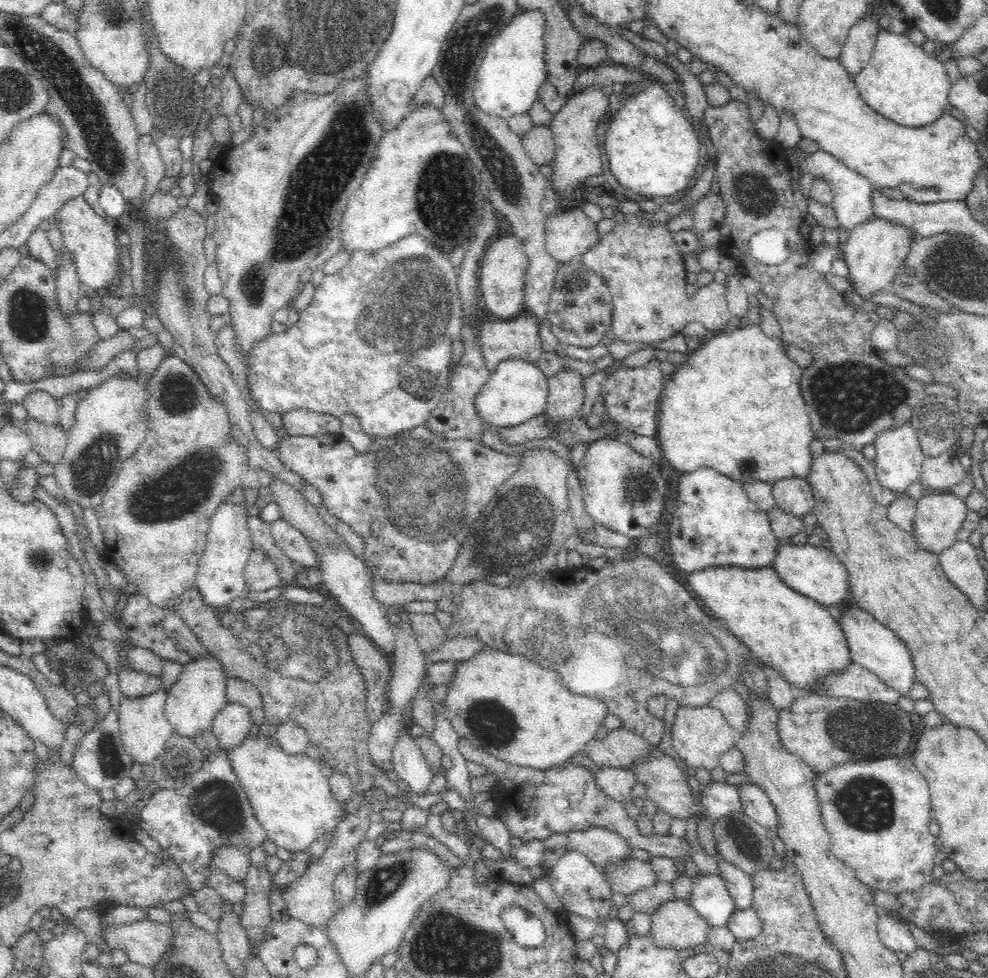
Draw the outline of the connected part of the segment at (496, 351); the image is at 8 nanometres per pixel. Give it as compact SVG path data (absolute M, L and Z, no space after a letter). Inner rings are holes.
M525 310L510 319L496 318L493 315L480 324L480 350L488 370L492 372L500 362L520 358L536 363L543 352L540 335L538 335L540 320Z

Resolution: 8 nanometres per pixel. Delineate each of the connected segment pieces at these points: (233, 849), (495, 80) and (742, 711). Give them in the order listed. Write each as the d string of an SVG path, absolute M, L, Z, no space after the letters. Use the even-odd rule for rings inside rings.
M222 846L212 852L211 865L224 871L232 880L243 882L250 864L249 853L237 846Z
M518 10L509 24L492 40L478 67L472 89L474 103L480 111L508 120L531 110L547 82L544 30L546 22L540 11Z
M728 686L728 690L722 690L716 696L712 696L708 705L720 710L736 735L744 735L747 732L750 718L748 707L734 687Z

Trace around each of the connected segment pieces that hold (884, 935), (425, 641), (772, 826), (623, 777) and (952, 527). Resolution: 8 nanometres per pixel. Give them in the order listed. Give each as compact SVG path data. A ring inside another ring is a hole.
M877 906L877 912L878 935L884 946L894 953L903 952L906 955L910 955L919 948L904 922L888 914L882 906Z
M407 613L414 637L424 652L438 650L446 640L446 631L433 614Z
M752 782L736 787L738 787L738 793L740 793L740 805L742 805L744 814L765 829L776 831L776 828L778 828L778 813L776 813L776 807L772 805L772 801L770 801L764 789Z
M600 767L595 774L596 785L600 787L610 798L618 802L632 802L632 788L636 782L636 775L626 768L606 768Z
M926 492L924 497L916 501L917 510L912 536L918 547L938 555L957 540L956 533L963 526L970 509L964 499L951 492Z

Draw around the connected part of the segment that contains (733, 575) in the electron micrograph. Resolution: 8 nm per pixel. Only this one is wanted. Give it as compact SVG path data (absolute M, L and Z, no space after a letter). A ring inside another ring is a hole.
M734 565L709 566L704 570L692 571L688 584L698 599L712 610L713 616L724 620L727 629L748 646L758 662L765 668L774 669L798 689L812 692L821 685L827 674L840 674L852 662L844 631L828 608L789 589L772 566L753 569Z

